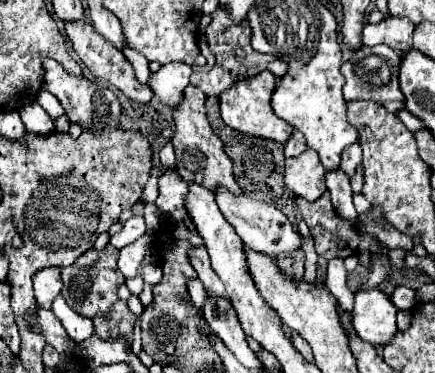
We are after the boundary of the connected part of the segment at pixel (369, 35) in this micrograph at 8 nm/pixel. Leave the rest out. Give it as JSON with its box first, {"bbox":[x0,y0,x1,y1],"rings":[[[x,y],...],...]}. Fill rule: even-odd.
{"bbox":[362,16,414,52],"rings":[[[386,16],[378,24],[364,26],[362,42],[364,42],[364,46],[386,44],[392,50],[408,52],[412,48],[412,32],[414,32],[414,24],[408,18]]]}

